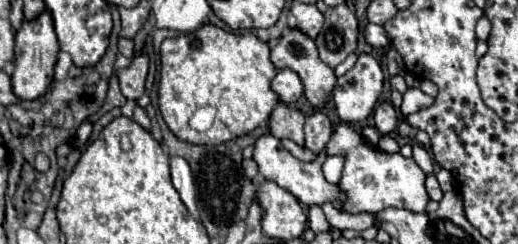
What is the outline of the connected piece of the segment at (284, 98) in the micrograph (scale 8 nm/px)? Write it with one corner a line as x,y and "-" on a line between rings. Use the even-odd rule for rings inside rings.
281,68
277,72
277,76
273,78
273,92
281,98
281,102
285,104
295,104
299,100
299,96
303,94
303,84
301,78
297,76
297,72
293,72
291,68

